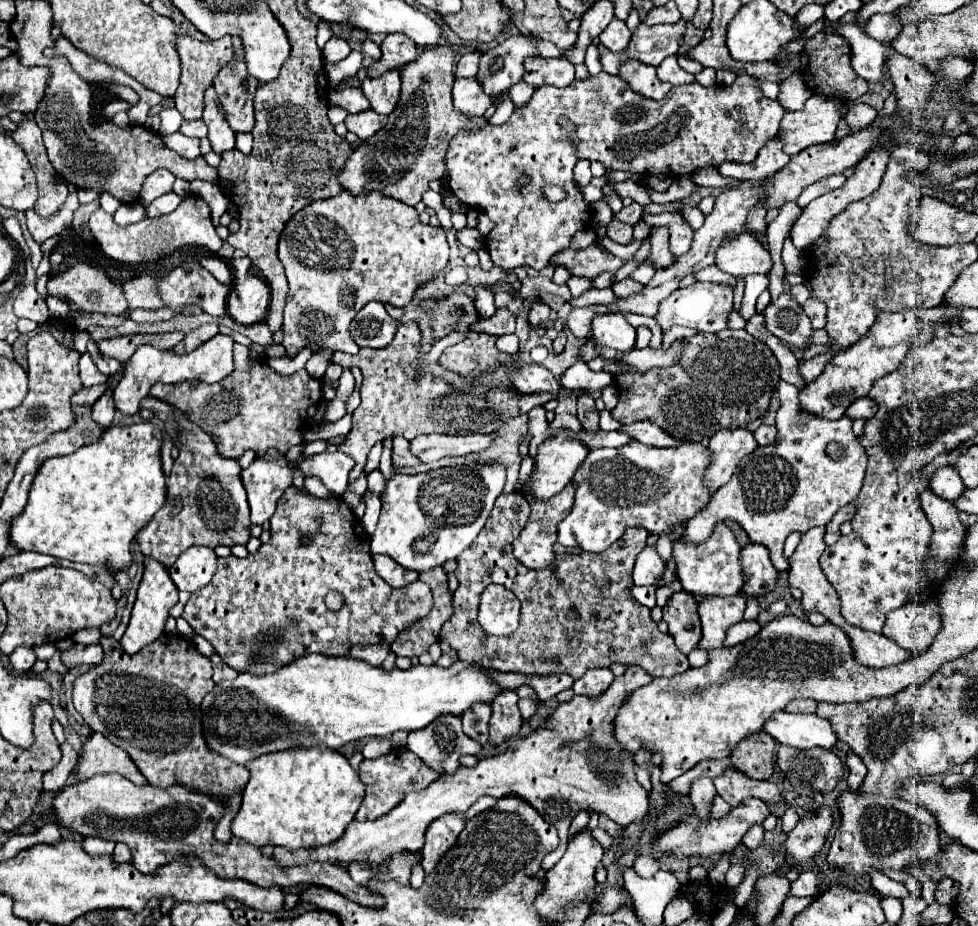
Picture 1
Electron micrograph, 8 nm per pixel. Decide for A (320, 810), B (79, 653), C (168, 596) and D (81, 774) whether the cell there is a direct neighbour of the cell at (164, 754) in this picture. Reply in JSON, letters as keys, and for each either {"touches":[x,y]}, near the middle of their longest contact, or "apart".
{"A":{"touches":[240,799]},"B":{"touches":[102,657]},"C":{"touches":[140,648]},"D":{"touches":[125,752]}}

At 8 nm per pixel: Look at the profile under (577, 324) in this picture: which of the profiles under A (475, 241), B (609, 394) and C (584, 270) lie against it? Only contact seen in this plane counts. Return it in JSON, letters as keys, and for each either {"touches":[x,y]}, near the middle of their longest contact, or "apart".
{"A":"apart","B":"apart","C":"apart"}

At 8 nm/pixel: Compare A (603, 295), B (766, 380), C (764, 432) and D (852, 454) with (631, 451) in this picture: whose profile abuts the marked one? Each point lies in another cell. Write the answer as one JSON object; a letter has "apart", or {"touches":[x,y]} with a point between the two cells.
{"A":"apart","B":{"touches":[690,442]},"C":"apart","D":{"touches":[699,511]}}

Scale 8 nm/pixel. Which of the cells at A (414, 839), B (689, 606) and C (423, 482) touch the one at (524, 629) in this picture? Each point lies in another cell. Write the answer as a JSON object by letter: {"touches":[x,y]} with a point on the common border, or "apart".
{"A":{"touches":[643,668]},"B":{"touches":[677,645]},"C":{"touches":[480,530]}}

